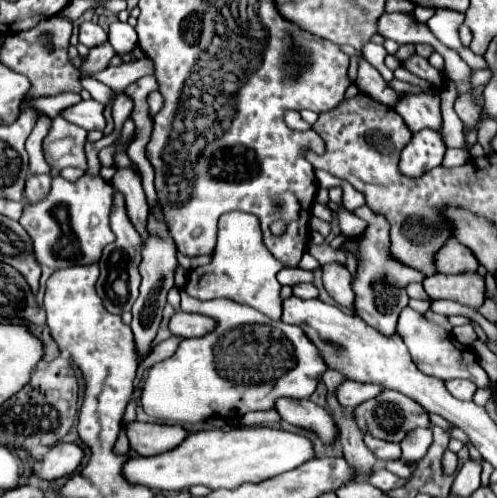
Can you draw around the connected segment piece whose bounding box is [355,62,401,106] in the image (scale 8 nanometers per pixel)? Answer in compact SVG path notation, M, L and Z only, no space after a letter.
M361 62L359 64L359 74L355 78L355 86L359 88L359 92L371 96L375 102L387 104L387 106L395 106L401 98L399 92L395 92L379 74L377 68L373 68L369 62Z

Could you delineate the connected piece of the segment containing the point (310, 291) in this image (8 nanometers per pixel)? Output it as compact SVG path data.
M295 284L293 286L293 296L299 296L301 300L309 300L309 298L317 298L319 292L313 284Z

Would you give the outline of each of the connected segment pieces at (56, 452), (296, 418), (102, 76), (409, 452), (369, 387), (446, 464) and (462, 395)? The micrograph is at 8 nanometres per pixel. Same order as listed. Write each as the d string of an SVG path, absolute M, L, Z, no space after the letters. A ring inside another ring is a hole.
M57 442L41 462L41 470L35 474L45 480L57 480L73 474L83 460L83 450L73 442Z
M279 398L275 400L275 410L279 412L281 420L287 420L293 426L301 426L307 430L313 430L325 444L331 444L337 438L335 422L331 420L331 414L311 402L305 400L293 400L293 398Z
M144 57L137 62L129 62L129 64L119 64L119 66L109 66L107 70L97 74L97 80L107 84L109 88L113 88L115 92L123 92L129 84L133 84L135 80L139 80L141 76L153 74L153 64L149 58Z
M431 428L411 430L411 434L407 434L407 438L401 442L403 458L405 458L405 460L413 460L413 462L417 462L419 458L425 456L425 452L427 452L429 446L431 446L431 442L433 442Z
M347 380L339 386L337 390L337 400L339 404L343 404L345 408L355 408L371 398L375 398L377 394L381 394L383 388L379 384L361 384L361 382L353 382Z
M446 450L444 455L443 455L443 472L446 475L451 475L453 474L458 465L458 456L456 453L451 452L450 450Z
M449 380L445 382L445 386L459 400L473 400L473 394L477 392L477 386L469 380Z

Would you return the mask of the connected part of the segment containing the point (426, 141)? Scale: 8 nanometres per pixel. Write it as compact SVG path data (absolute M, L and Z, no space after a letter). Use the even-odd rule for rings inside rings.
M421 130L411 138L411 142L403 148L399 160L399 172L409 178L419 178L431 168L437 168L443 162L445 144L441 132Z

